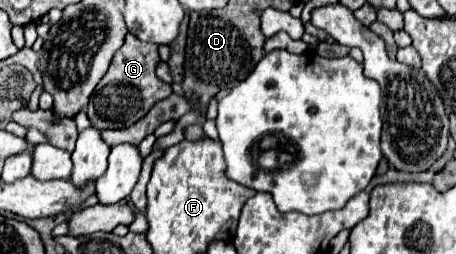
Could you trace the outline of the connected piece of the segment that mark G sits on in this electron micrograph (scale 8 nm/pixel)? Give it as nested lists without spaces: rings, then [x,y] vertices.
[[[127,34],[125,44],[115,52],[107,74],[97,84],[95,94],[91,94],[91,102],[87,104],[87,116],[91,124],[99,130],[131,126],[133,122],[143,118],[155,102],[167,98],[167,94],[171,94],[173,90],[169,84],[161,82],[155,76],[157,62],[159,54],[153,42],[139,42],[139,38]]]

